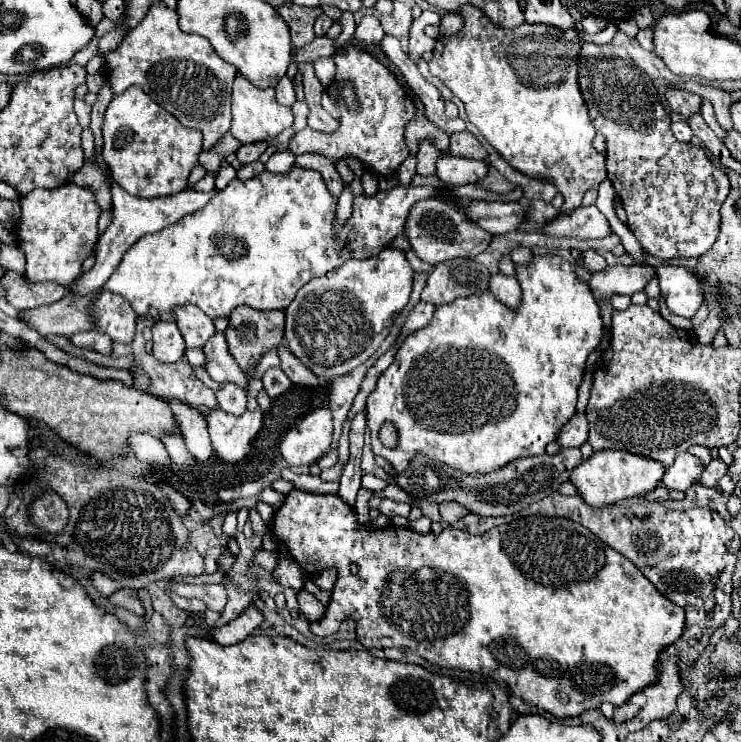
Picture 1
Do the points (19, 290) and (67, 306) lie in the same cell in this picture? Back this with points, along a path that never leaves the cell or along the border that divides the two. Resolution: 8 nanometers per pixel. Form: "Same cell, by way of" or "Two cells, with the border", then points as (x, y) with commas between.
Two cells, with the border (20, 312), (56, 303), (56, 301), (65, 297), (68, 291)

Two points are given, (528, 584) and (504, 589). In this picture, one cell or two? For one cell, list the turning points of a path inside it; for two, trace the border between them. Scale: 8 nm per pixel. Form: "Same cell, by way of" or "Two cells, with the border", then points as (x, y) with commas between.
Same cell, by way of (525, 592)

